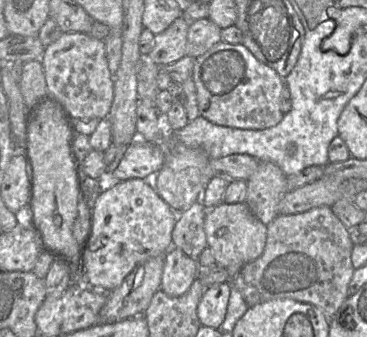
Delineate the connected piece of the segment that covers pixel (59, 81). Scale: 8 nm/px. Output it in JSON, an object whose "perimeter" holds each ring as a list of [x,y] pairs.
{"perimeter":[[[62,33],[44,50],[43,66],[48,97],[60,105],[74,122],[81,119],[108,118],[114,98],[114,77],[106,57],[104,40],[89,34]]]}

